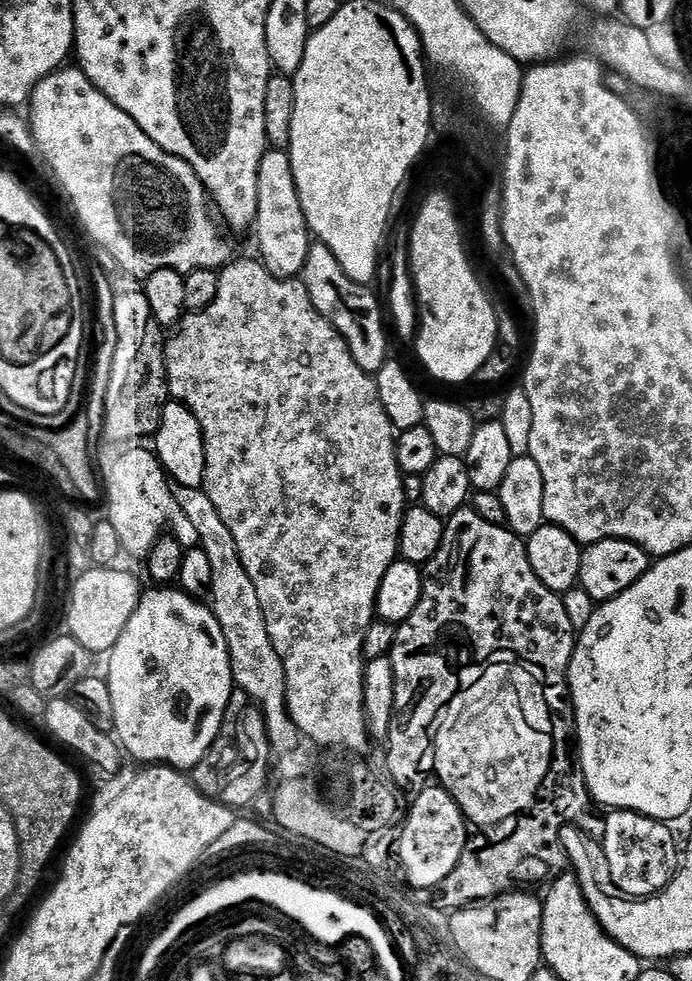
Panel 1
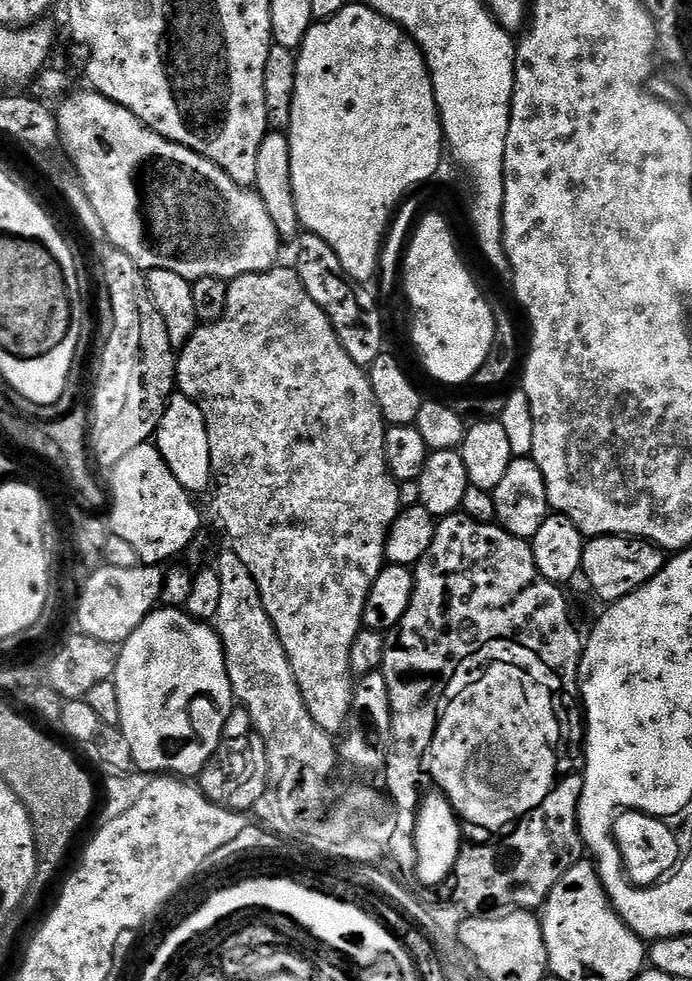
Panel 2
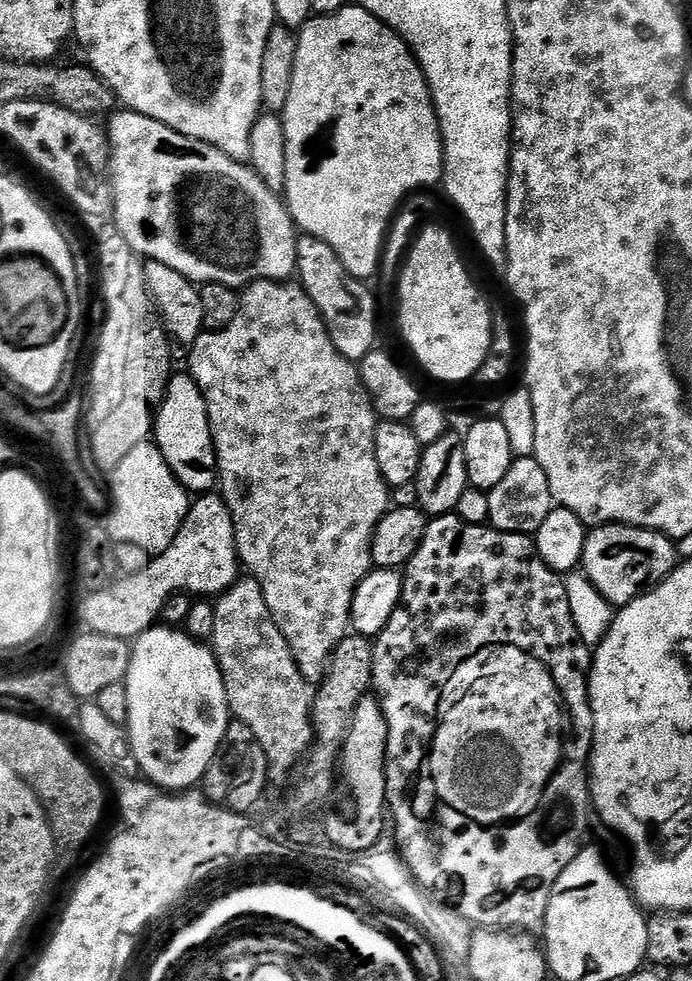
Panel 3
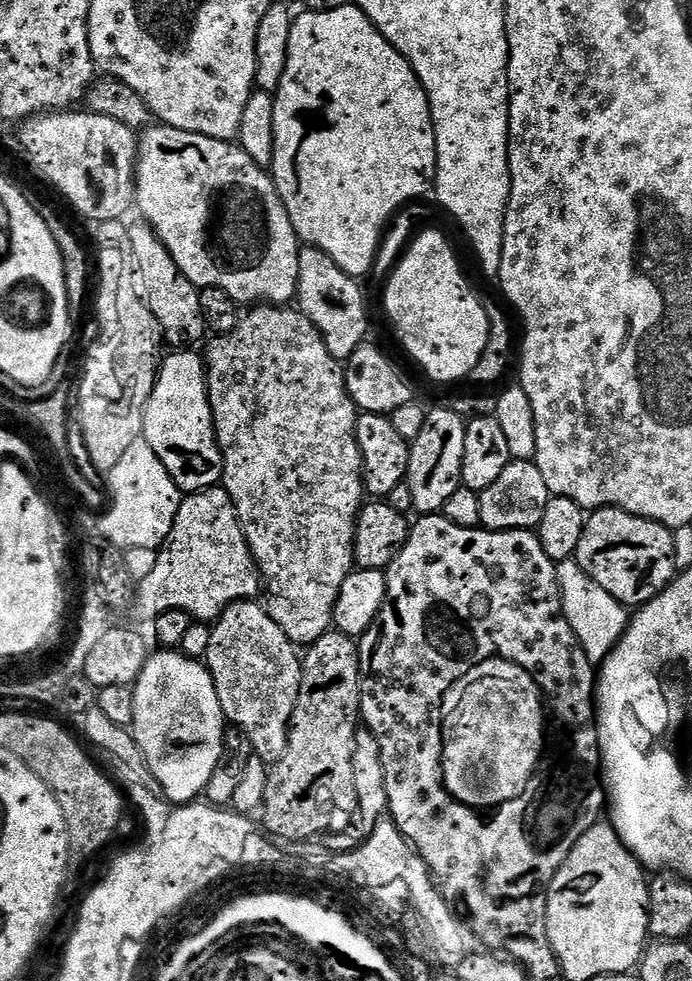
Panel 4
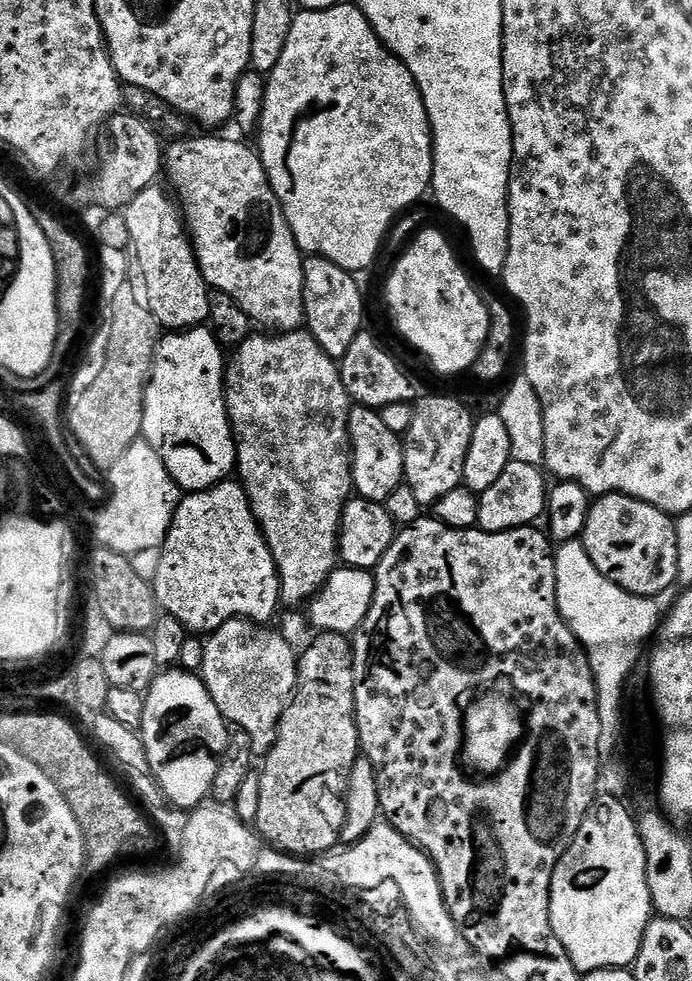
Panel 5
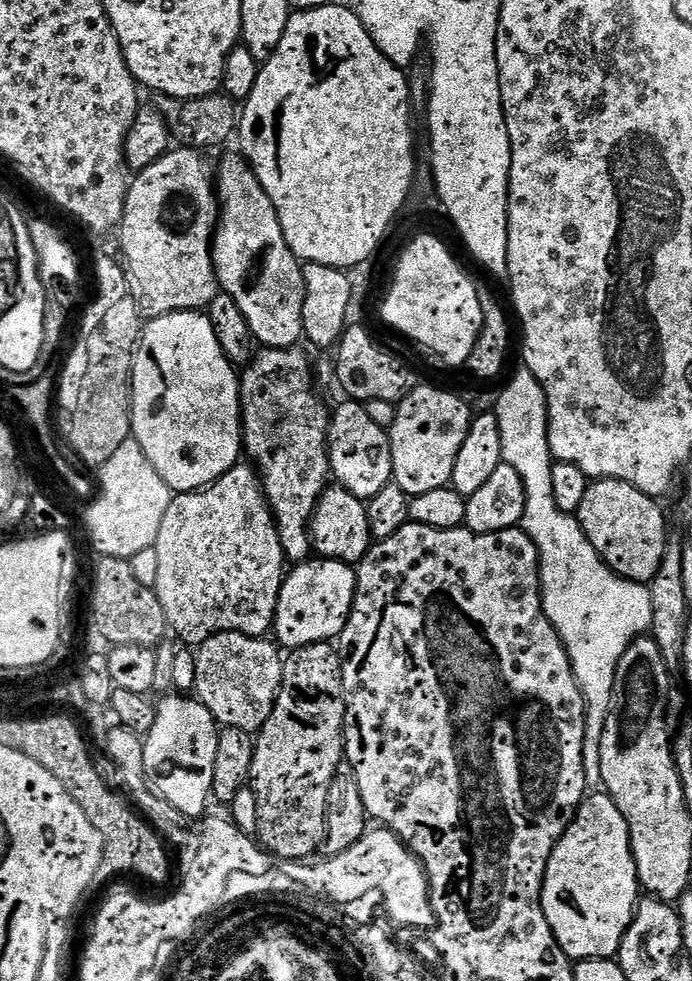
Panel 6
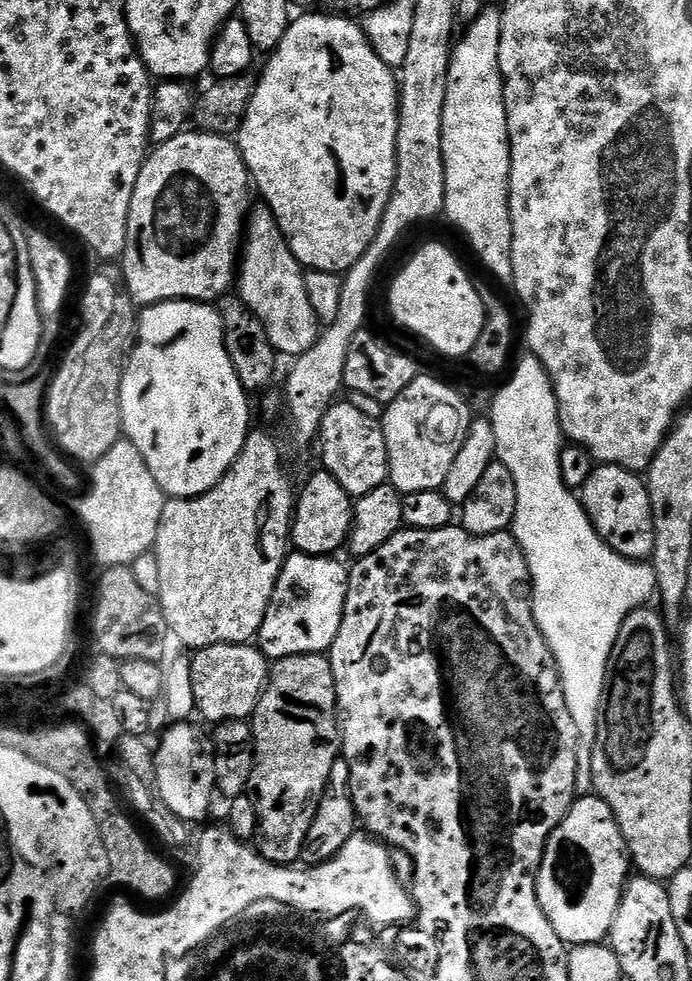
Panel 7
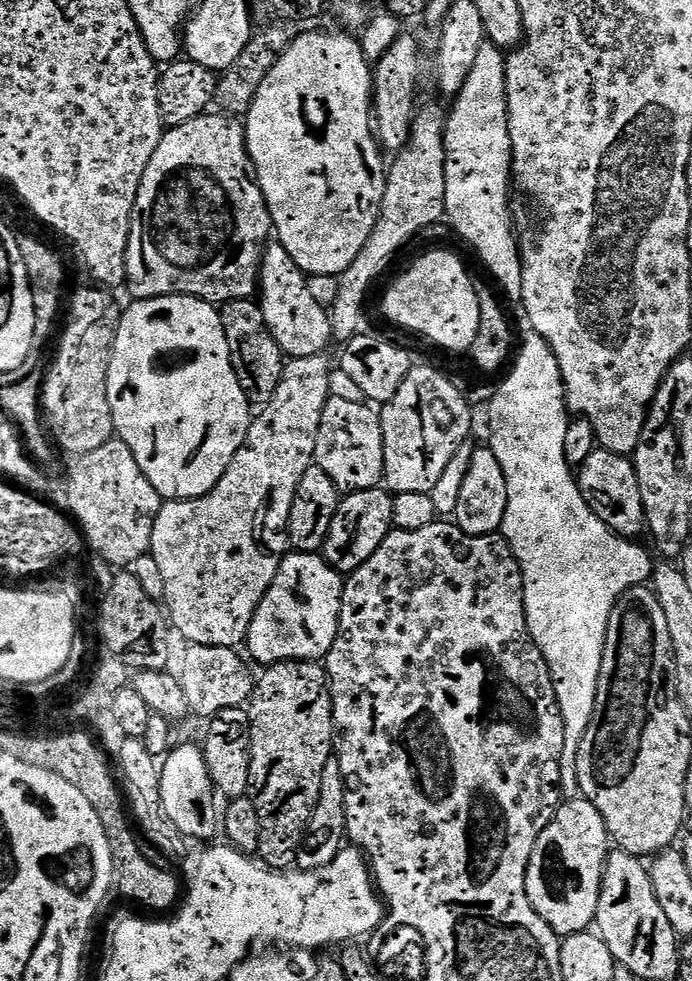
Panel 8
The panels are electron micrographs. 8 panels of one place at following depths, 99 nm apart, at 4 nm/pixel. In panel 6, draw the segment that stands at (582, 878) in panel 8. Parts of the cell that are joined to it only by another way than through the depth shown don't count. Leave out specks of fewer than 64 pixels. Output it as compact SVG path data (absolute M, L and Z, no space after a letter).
M592 794L581 804L572 825L554 846L540 895L550 930L573 962L613 959L636 915L642 889L622 810L607 794Z

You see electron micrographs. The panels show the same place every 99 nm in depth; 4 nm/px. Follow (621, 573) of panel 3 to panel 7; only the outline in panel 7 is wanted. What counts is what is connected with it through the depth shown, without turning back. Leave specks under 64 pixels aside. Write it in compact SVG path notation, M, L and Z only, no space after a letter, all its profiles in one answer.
M601 464L593 467L590 478L578 492L580 502L594 526L594 530L622 558L647 561L654 550L654 514L648 485L637 473L622 466Z

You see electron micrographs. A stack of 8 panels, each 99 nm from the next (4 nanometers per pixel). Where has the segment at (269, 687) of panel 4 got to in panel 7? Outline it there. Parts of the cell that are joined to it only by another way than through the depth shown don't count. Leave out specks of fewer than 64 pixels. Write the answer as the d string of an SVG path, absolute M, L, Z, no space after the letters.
M215 644L191 657L196 712L218 725L224 720L248 720L268 685L270 661L259 647L246 644Z

